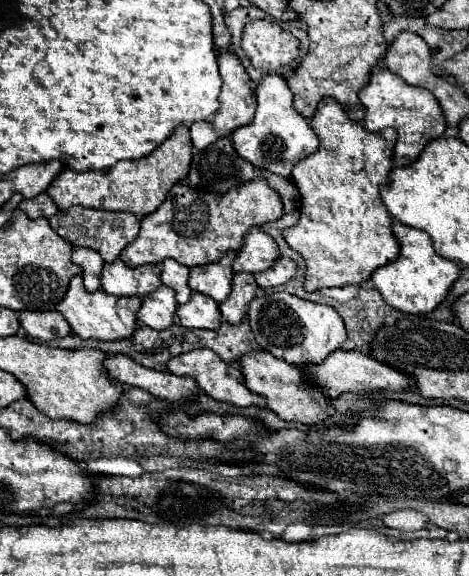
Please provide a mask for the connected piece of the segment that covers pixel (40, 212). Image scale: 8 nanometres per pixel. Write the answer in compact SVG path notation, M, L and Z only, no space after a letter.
M38 194L36 198L22 200L22 202L20 202L20 208L22 208L26 214L30 214L30 218L40 218L40 216L52 218L52 216L58 212L56 204L48 198L48 194Z

